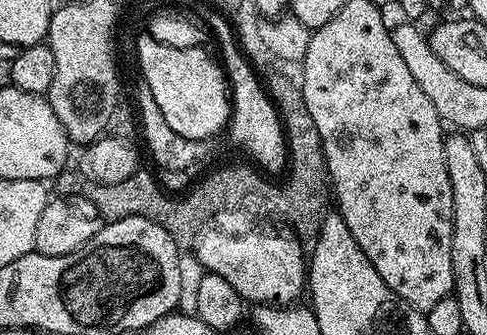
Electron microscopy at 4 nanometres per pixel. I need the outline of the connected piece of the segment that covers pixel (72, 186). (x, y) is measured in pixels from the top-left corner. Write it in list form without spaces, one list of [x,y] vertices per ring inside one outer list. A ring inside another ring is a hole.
[[[273,67],[269,72],[263,75],[263,82],[270,96],[278,97],[280,106],[289,110],[289,119],[287,115],[287,140],[288,140],[288,158],[291,160],[291,166],[288,168],[289,183],[285,183],[282,187],[272,187],[268,183],[266,176],[262,174],[256,166],[246,165],[247,167],[221,167],[218,171],[213,171],[206,177],[202,183],[197,183],[193,187],[190,195],[185,195],[182,199],[176,199],[173,195],[165,195],[165,191],[148,175],[145,169],[136,171],[131,177],[127,177],[127,181],[115,181],[115,185],[103,185],[102,183],[93,183],[85,178],[77,169],[66,169],[57,176],[55,186],[57,186],[56,194],[61,197],[74,197],[73,195],[82,195],[89,203],[94,203],[96,214],[102,220],[112,221],[122,219],[123,217],[147,217],[151,221],[155,221],[159,225],[163,225],[163,229],[167,229],[167,233],[171,233],[171,237],[178,245],[185,243],[192,244],[198,238],[197,223],[201,223],[204,219],[209,219],[216,213],[220,207],[254,207],[257,211],[266,211],[269,215],[274,215],[277,219],[289,219],[289,223],[294,227],[296,238],[302,244],[312,244],[317,238],[321,223],[327,214],[327,208],[331,203],[331,180],[329,178],[329,170],[325,168],[325,150],[321,144],[319,133],[315,129],[315,121],[311,121],[311,113],[307,113],[307,105],[301,96],[300,86],[296,82],[293,83],[280,71],[279,68]]]

